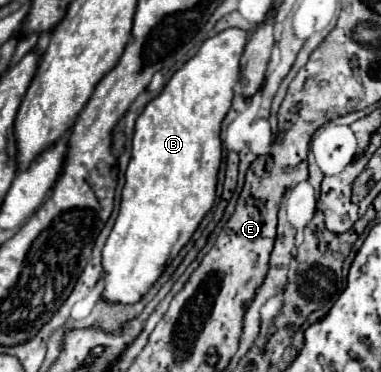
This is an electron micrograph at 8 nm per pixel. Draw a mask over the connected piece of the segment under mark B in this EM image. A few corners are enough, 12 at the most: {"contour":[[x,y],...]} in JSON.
{"contour":[[247,33],[137,117],[105,299],[139,301],[211,209]]}

